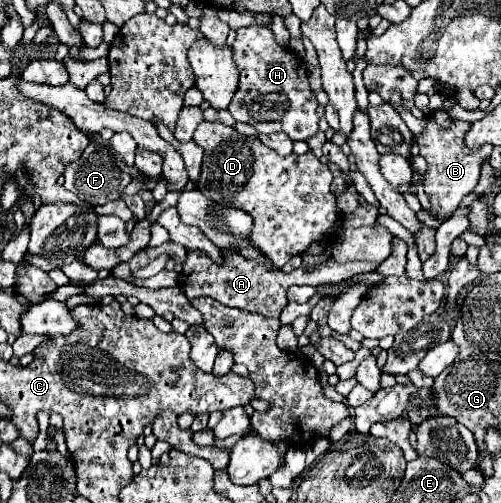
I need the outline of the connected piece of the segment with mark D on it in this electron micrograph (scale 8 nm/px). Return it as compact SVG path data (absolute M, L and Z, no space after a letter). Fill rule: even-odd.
M202 121L194 131L194 143L204 149L198 189L220 205L248 211L254 217L254 245L270 257L278 269L282 269L292 255L304 253L310 243L324 241L332 235L332 229L340 221L336 199L330 191L332 173L312 151L306 155L292 153L282 157L262 145L260 139L240 135L232 127L208 121Z

